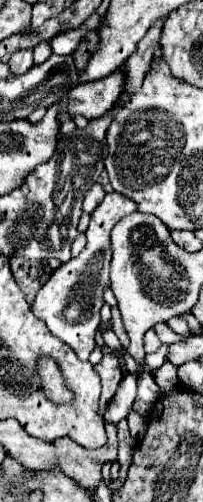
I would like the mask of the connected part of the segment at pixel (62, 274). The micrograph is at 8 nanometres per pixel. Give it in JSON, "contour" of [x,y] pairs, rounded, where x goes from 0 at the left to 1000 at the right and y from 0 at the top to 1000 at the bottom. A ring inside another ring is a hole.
{"contour":[[[596,384],[517,388],[498,408],[448,424],[419,496],[369,516],[271,536],[271,544],[256,544],[241,560],[202,572],[163,600],[153,616],[172,620],[172,631],[202,635],[241,651],[241,659],[271,671],[291,671],[310,683],[330,683],[409,719],[438,715],[438,703],[468,691],[468,655],[498,643],[488,616],[517,604],[507,576],[537,568],[547,456],[586,436],[665,420],[675,420],[675,404],[645,400],[635,392],[606,392]]]}

